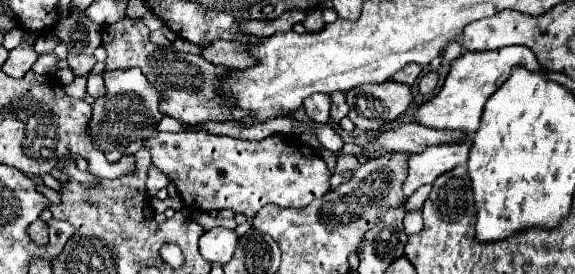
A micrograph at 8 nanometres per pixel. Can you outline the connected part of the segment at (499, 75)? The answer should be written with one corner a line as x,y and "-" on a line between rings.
506,46
498,50
488,50
488,52
464,52
460,58
452,62
440,92
416,108
414,122
434,130
476,132
480,126
486,100
506,82
506,78
510,76
510,68
516,64
526,66
528,70
540,68
534,52
526,46

